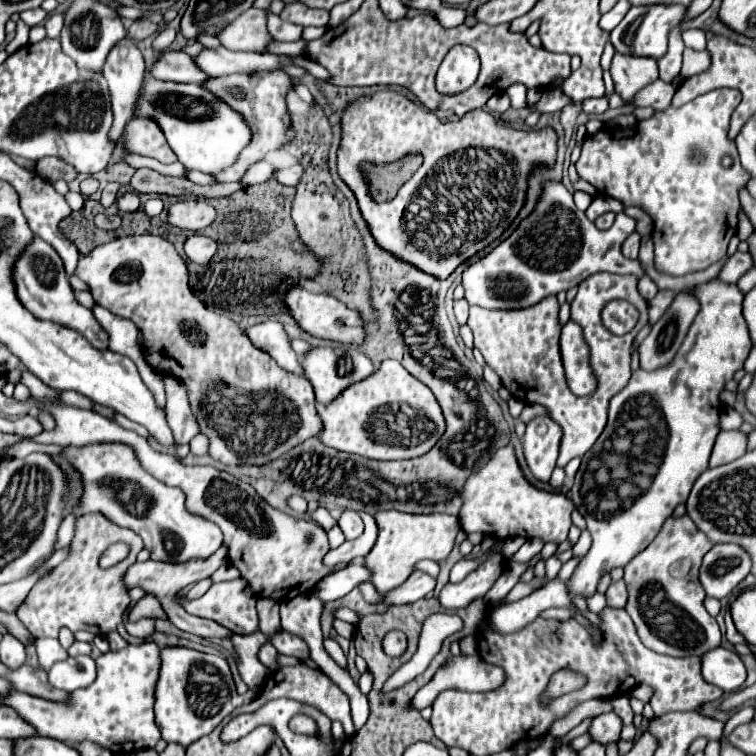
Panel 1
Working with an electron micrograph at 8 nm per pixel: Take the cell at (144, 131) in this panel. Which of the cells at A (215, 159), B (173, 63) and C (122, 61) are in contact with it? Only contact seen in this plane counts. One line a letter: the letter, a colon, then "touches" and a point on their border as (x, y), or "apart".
A: touches (163, 132)
B: apart
C: touches (125, 125)

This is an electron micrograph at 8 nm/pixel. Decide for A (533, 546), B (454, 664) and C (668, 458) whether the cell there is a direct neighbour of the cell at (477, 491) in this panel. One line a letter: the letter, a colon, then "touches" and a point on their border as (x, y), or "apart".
A: touches (537, 537)
B: apart
C: touches (573, 502)

